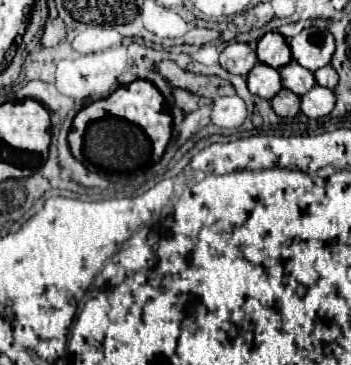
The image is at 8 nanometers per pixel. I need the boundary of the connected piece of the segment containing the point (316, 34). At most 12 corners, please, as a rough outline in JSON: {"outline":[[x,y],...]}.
{"outline":[[310,27],[292,37],[296,63],[314,73],[330,63],[334,37]]}

